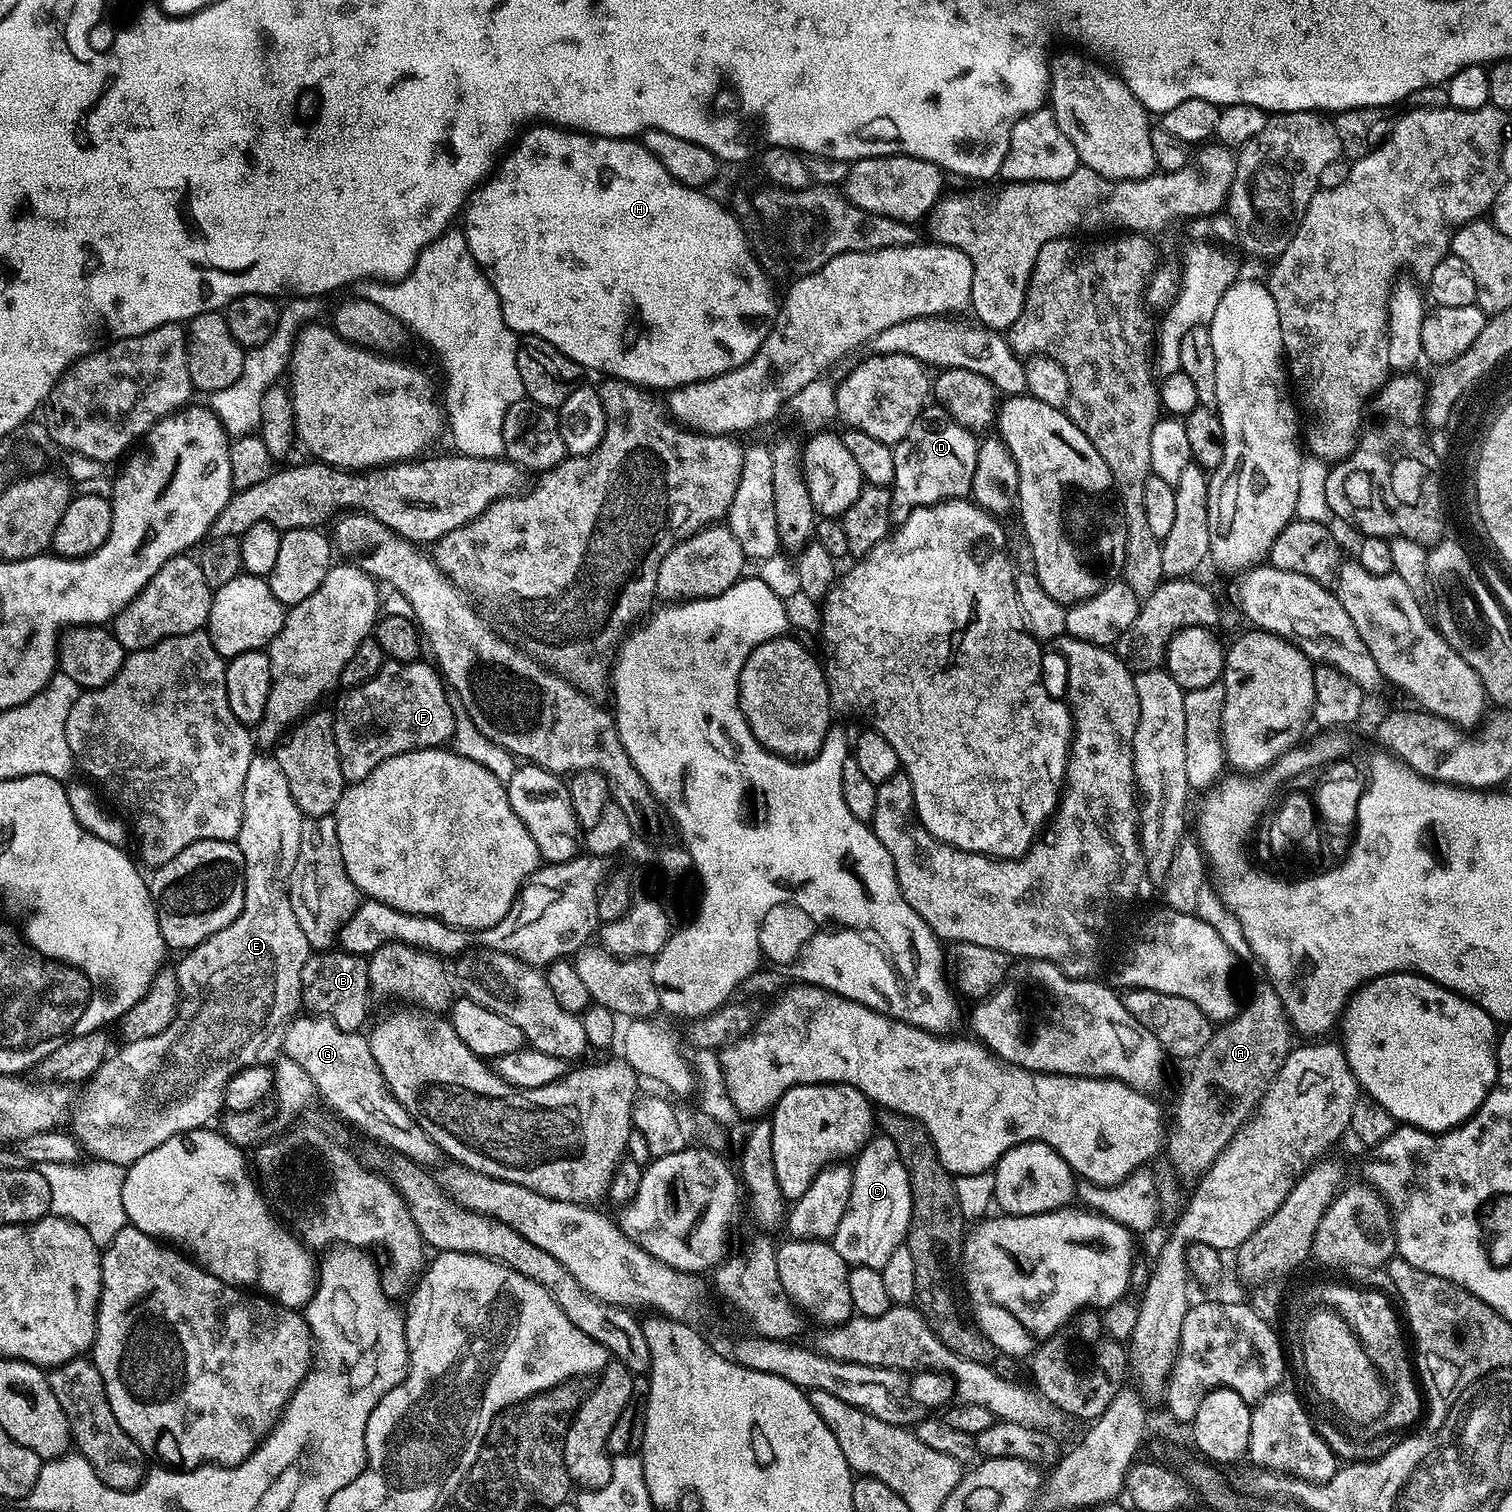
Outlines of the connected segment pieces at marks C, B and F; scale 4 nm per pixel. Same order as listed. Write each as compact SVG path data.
M883 1134L873 1135L872 1139L860 1149L851 1165L852 1185L850 1200L846 1206L846 1214L842 1214L842 1222L838 1222L838 1230L832 1235L831 1243L838 1254L853 1268L881 1268L886 1266L890 1254L905 1243L910 1226L910 1182L906 1174L906 1166L898 1158L898 1150L894 1150L894 1142Z
M320 950L302 966L300 1003L309 1013L327 1016L347 1032L360 1032L368 1020L368 961L343 950Z
M388 660L374 679L368 680L358 688L347 689L344 697L334 707L332 729L340 755L340 765L345 781L355 782L366 778L386 758L414 748L438 748L447 745L455 730L454 704L448 701L449 689L441 673L431 663L417 662L403 664L397 660Z

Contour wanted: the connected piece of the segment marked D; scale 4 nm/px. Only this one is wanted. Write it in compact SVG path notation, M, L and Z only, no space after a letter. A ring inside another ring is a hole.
M925 407L919 420L892 449L894 454L894 482L890 518L893 525L906 522L915 508L927 508L941 500L967 497L974 482L974 466L978 440L947 414L936 416L937 409Z

